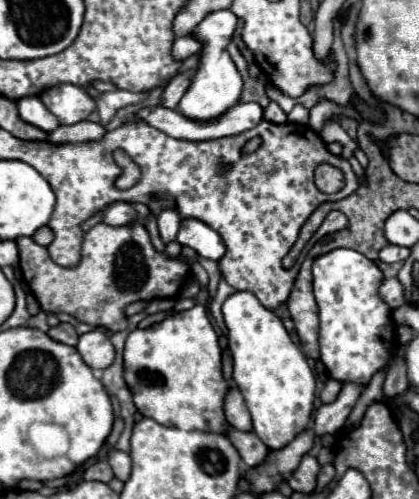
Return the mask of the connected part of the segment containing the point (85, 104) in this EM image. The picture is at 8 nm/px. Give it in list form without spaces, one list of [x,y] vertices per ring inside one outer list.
[[[59,84],[45,92],[41,92],[41,102],[47,110],[57,116],[59,124],[77,124],[87,120],[87,116],[95,110],[93,98],[75,84]]]

